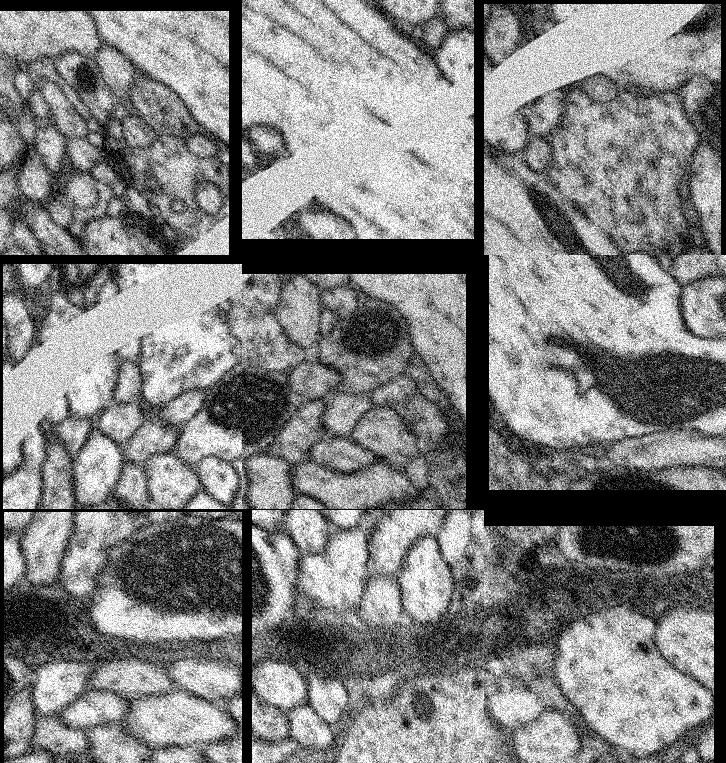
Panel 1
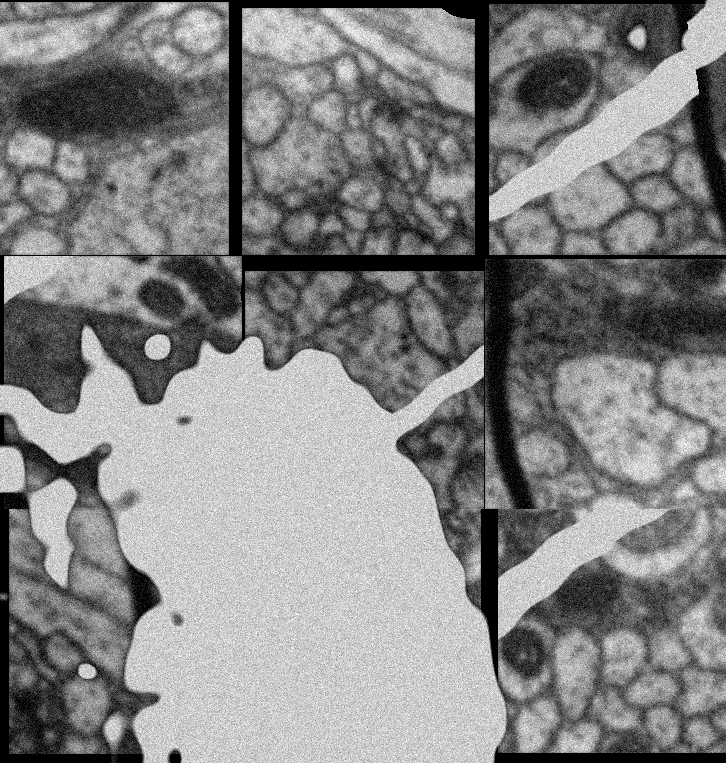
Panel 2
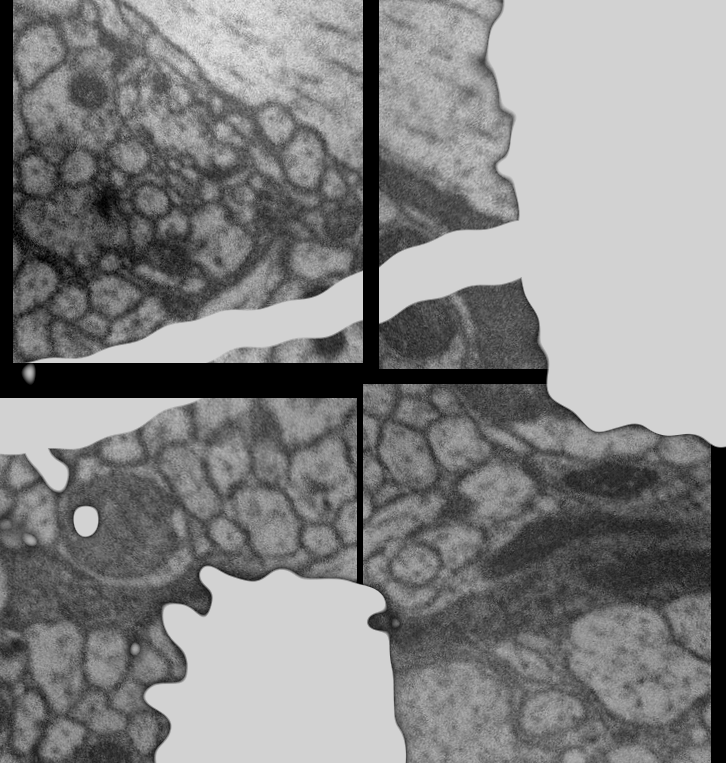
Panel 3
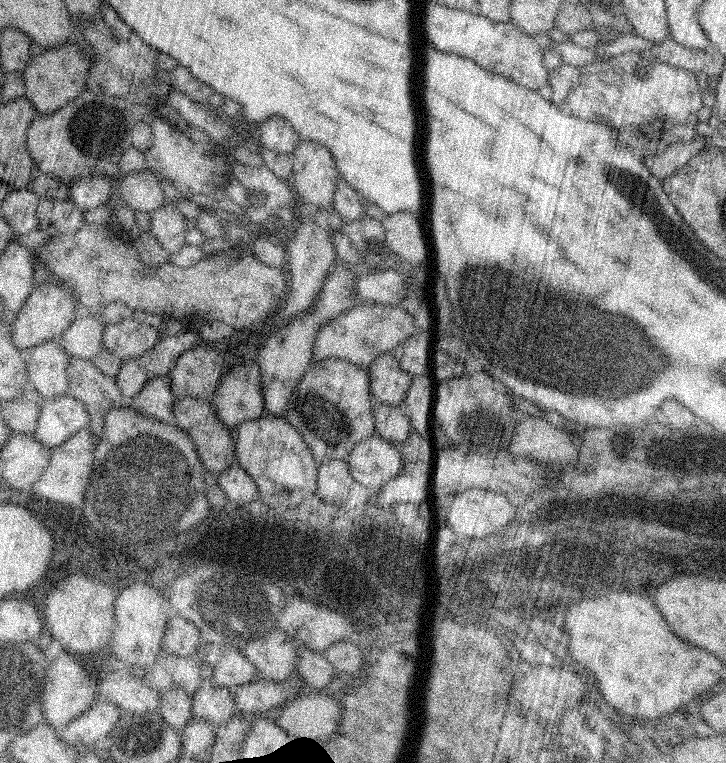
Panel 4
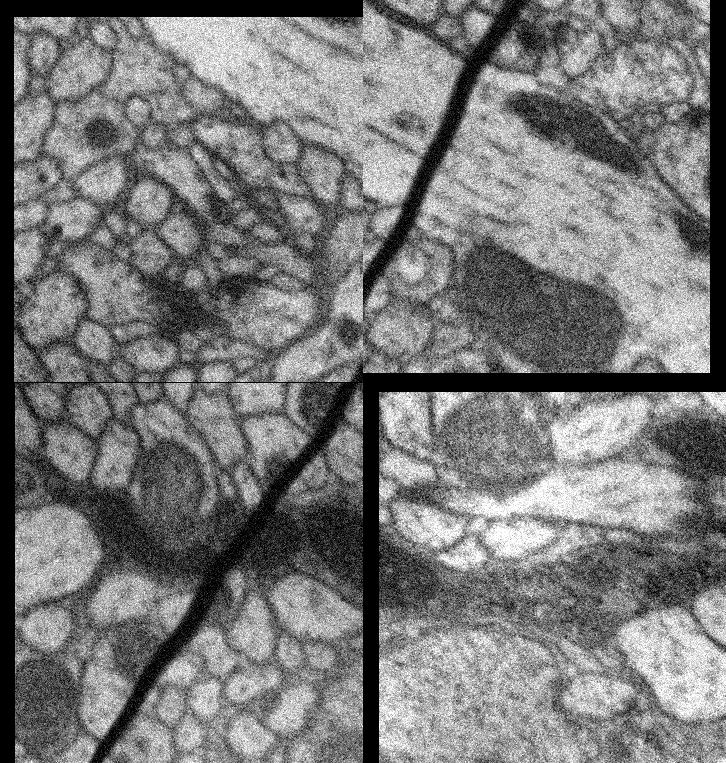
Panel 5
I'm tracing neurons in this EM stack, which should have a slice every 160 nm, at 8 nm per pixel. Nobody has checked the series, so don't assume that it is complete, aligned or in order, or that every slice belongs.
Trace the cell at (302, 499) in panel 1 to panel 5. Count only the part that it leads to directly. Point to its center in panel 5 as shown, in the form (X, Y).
(350, 454)

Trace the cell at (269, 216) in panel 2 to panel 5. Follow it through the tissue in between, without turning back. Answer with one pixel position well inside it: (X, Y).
(77, 219)

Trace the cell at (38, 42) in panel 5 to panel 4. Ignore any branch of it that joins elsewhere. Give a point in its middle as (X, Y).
(15, 49)

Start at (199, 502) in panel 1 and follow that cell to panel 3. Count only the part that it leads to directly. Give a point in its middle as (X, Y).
(228, 537)

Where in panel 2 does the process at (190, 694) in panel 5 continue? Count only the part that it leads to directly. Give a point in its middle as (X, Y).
(699, 732)

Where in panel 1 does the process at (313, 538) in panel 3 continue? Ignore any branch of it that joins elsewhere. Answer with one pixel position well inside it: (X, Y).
(308, 527)

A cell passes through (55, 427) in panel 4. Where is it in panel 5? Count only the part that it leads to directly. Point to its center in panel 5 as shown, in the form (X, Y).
(88, 409)

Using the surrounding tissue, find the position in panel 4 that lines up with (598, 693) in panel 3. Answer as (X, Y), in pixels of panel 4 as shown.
(586, 676)

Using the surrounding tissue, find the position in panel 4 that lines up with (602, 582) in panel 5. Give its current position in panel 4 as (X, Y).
(576, 575)

